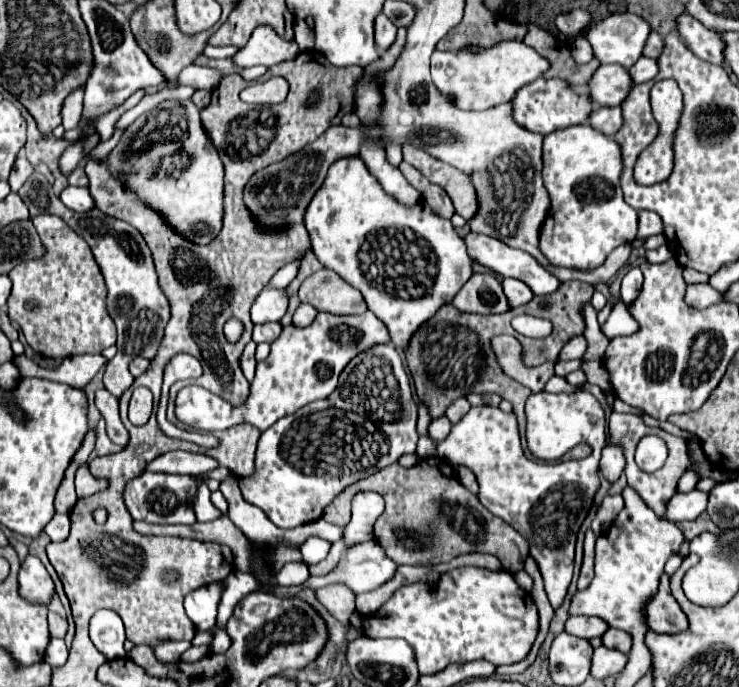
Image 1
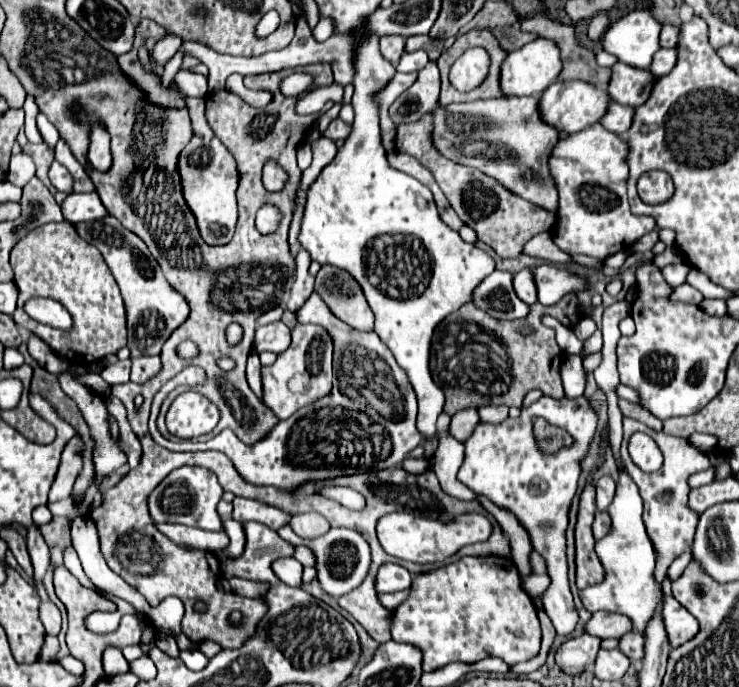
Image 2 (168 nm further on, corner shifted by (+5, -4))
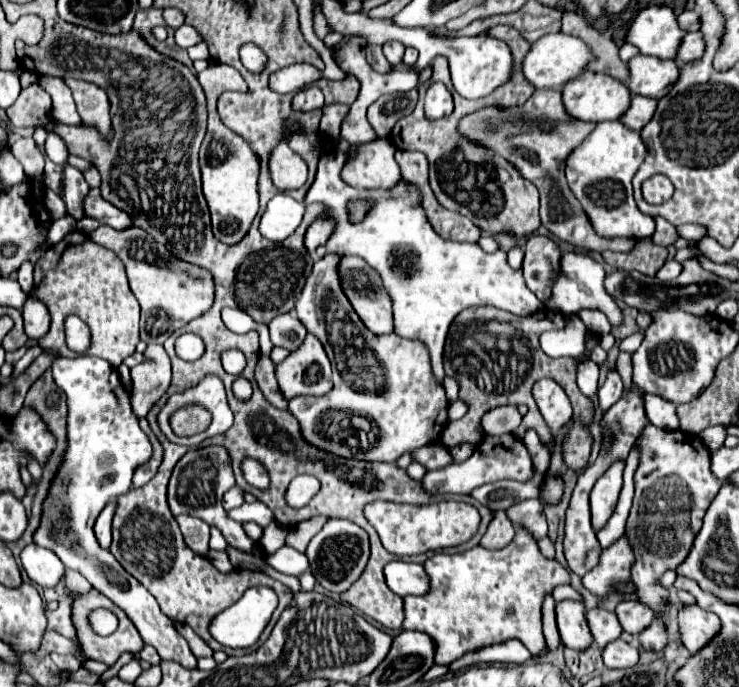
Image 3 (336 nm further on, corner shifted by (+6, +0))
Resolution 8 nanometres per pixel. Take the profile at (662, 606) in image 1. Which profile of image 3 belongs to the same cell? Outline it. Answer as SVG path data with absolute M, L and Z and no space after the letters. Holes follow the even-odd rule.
M681 604L677 610L677 626L683 646L689 652L697 652L719 632L721 622L715 614L701 610L697 604Z

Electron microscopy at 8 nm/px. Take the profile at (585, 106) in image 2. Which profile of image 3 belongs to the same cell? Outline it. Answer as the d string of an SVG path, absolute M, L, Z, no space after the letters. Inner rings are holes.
M583 72L577 78L569 80L563 88L563 106L565 112L573 118L581 118L583 122L603 122L603 120L617 120L629 106L629 88L611 76L595 74L595 72Z

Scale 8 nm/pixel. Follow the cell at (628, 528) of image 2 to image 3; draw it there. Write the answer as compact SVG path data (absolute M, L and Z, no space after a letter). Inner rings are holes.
M627 534L601 552L599 564L583 576L583 586L595 596L607 596L617 592L619 584L631 582L633 568L633 546Z

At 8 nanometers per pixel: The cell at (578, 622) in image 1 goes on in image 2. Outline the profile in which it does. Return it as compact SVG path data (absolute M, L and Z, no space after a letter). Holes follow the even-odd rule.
M594 612L590 622L586 624L588 634L598 638L622 638L632 630L632 620L624 614L610 614L610 612Z

